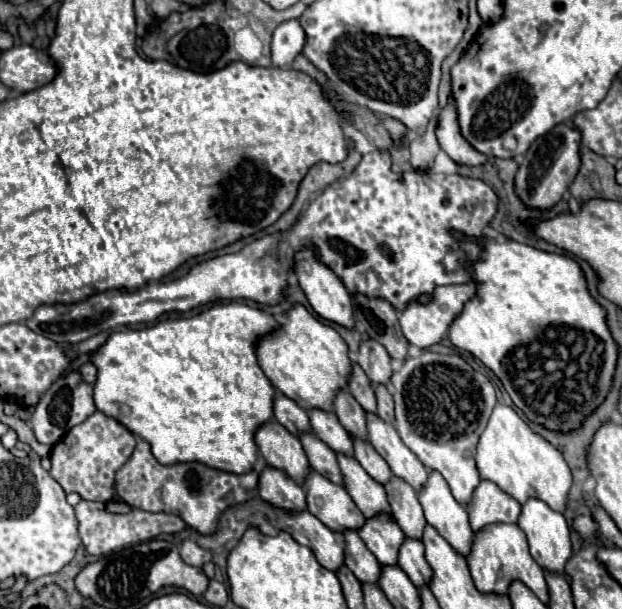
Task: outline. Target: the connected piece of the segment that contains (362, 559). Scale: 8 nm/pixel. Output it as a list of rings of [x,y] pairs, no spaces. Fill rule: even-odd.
[[[346,532],[346,566],[362,584],[378,584],[380,580],[380,564],[376,556],[366,548],[356,532]]]

